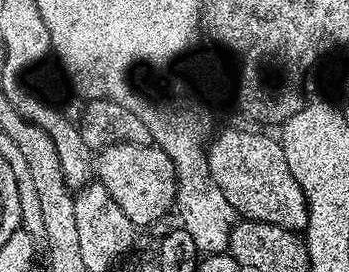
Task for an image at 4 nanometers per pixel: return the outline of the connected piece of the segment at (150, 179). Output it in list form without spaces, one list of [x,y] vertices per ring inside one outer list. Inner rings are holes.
[[[118,142],[107,146],[97,155],[96,178],[120,208],[124,208],[124,216],[128,216],[136,228],[160,221],[176,202],[178,177],[174,174],[174,165],[165,152],[153,144]]]

